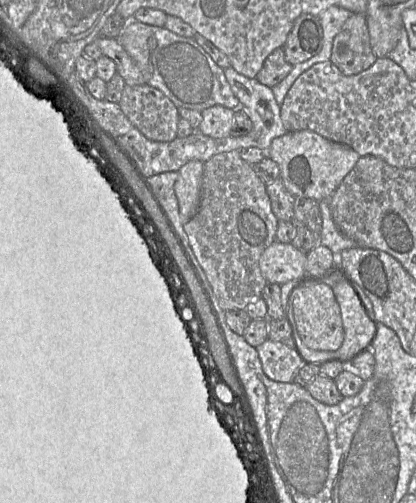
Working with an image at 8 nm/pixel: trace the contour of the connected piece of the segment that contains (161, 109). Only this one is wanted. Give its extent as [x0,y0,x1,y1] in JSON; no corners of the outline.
[120,85,180,141]

